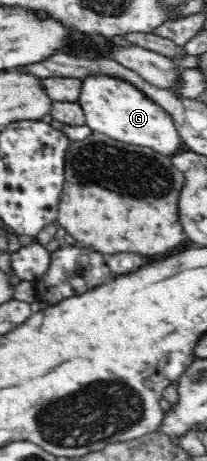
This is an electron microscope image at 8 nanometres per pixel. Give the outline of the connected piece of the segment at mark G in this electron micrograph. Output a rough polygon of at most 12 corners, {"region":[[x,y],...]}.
{"region":[[129,81],[80,82],[84,125],[164,155],[185,149],[170,114]]}

